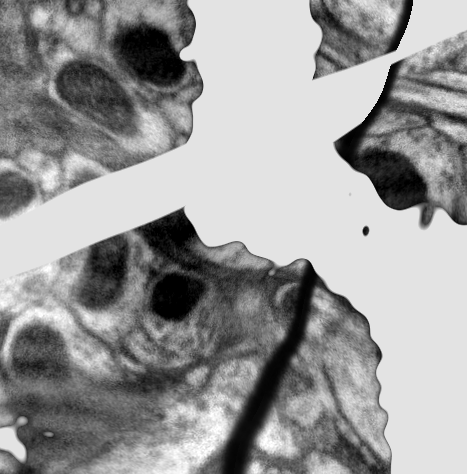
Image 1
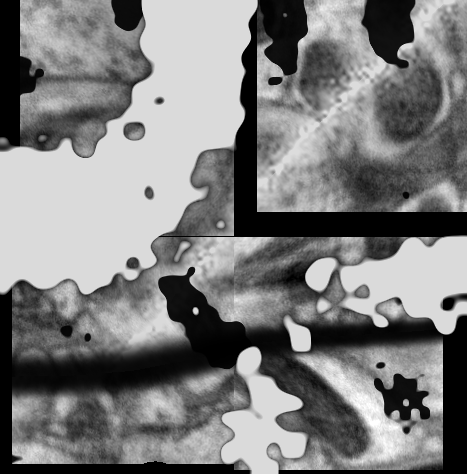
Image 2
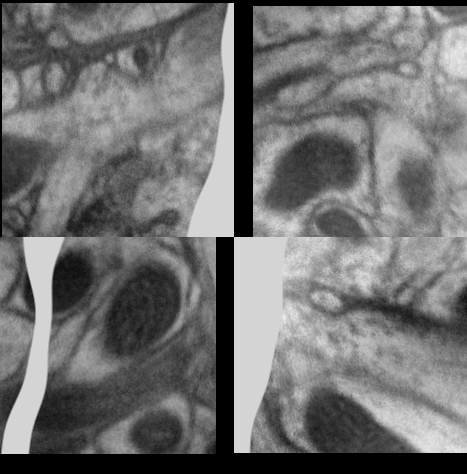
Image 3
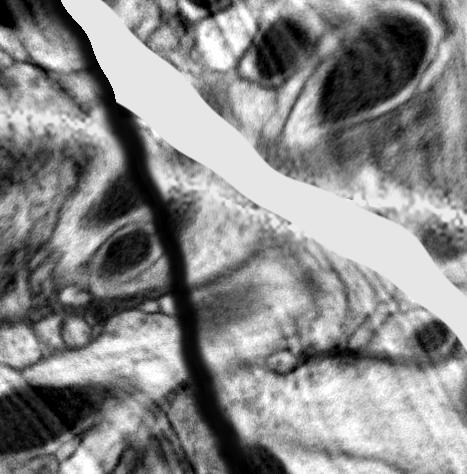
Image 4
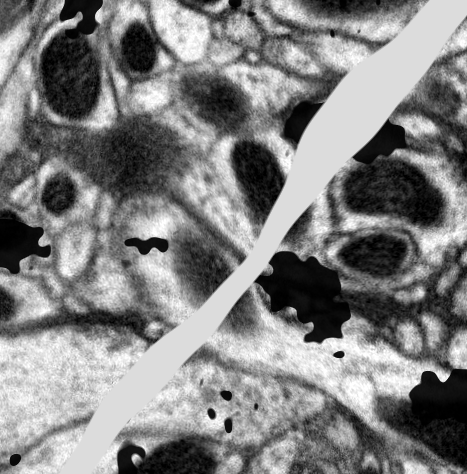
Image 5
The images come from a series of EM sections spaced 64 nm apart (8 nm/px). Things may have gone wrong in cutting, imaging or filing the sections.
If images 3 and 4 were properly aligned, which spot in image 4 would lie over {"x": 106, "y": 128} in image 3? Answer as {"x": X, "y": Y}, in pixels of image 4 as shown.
{"x": 157, "y": 364}

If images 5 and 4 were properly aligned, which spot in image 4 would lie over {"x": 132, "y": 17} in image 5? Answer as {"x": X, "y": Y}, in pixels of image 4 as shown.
{"x": 284, "y": 14}

